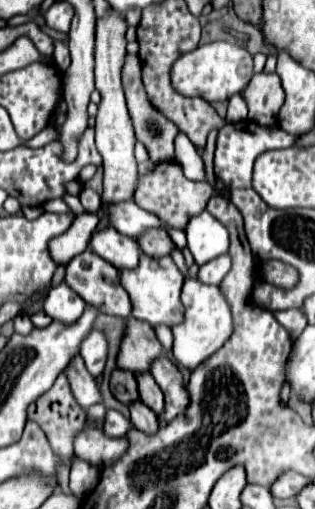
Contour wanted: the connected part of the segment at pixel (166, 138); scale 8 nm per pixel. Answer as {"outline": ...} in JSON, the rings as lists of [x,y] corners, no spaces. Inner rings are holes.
{"outline":[[[126,55],[121,78],[124,81],[124,93],[126,93],[126,99],[128,99],[128,111],[130,111],[130,119],[132,119],[132,125],[134,125],[136,139],[146,147],[152,163],[174,159],[174,137],[178,133],[178,127],[170,119],[166,119],[156,107],[152,107],[152,103],[148,101],[148,95],[146,95],[144,85],[142,85],[141,61],[136,55]]]}

